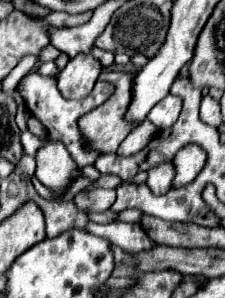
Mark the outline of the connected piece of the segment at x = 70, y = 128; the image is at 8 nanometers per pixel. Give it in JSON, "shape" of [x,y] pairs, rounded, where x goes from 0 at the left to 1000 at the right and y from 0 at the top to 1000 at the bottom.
{"shape":[[[133,248],[133,255],[116,255],[98,268],[89,309],[98,309],[107,336],[116,336],[124,369],[204,423],[213,463],[240,470],[240,477],[284,477],[293,497],[302,497],[302,510],[329,523],[329,537],[338,537],[347,557],[391,557],[391,550],[427,544],[427,530],[444,523],[444,510],[427,510],[427,503],[373,503],[382,470],[373,470],[356,430],[347,430],[347,403],[373,383],[391,383],[400,369],[418,369],[444,349],[462,349],[498,322],[507,295],[498,295],[489,275],[436,275],[418,289],[418,302],[400,309],[400,322],[373,329],[373,336],[293,336],[293,329],[276,329],[276,315],[249,295],[249,262],[204,262],[204,255],[178,255],[178,248]]]}

